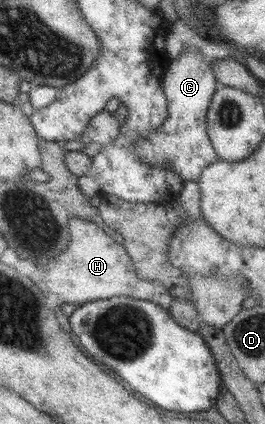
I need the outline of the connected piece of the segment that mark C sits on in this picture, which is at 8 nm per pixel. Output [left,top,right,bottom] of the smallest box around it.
[134,48,218,182]

